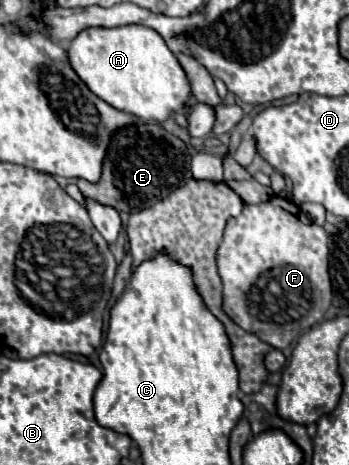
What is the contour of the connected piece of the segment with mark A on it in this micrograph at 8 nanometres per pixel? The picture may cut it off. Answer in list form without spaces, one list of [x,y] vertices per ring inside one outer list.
[[[146,26],[86,28],[70,42],[68,60],[72,70],[98,98],[144,122],[164,122],[190,96],[186,74],[176,56],[168,50],[162,36]]]

